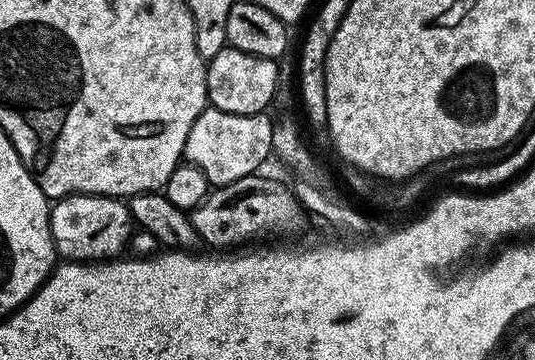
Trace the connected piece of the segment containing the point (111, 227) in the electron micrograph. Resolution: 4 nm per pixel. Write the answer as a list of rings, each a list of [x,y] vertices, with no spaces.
[[[91,193],[57,198],[50,207],[50,230],[59,258],[66,261],[109,261],[127,252],[132,236],[130,210],[125,200]]]

